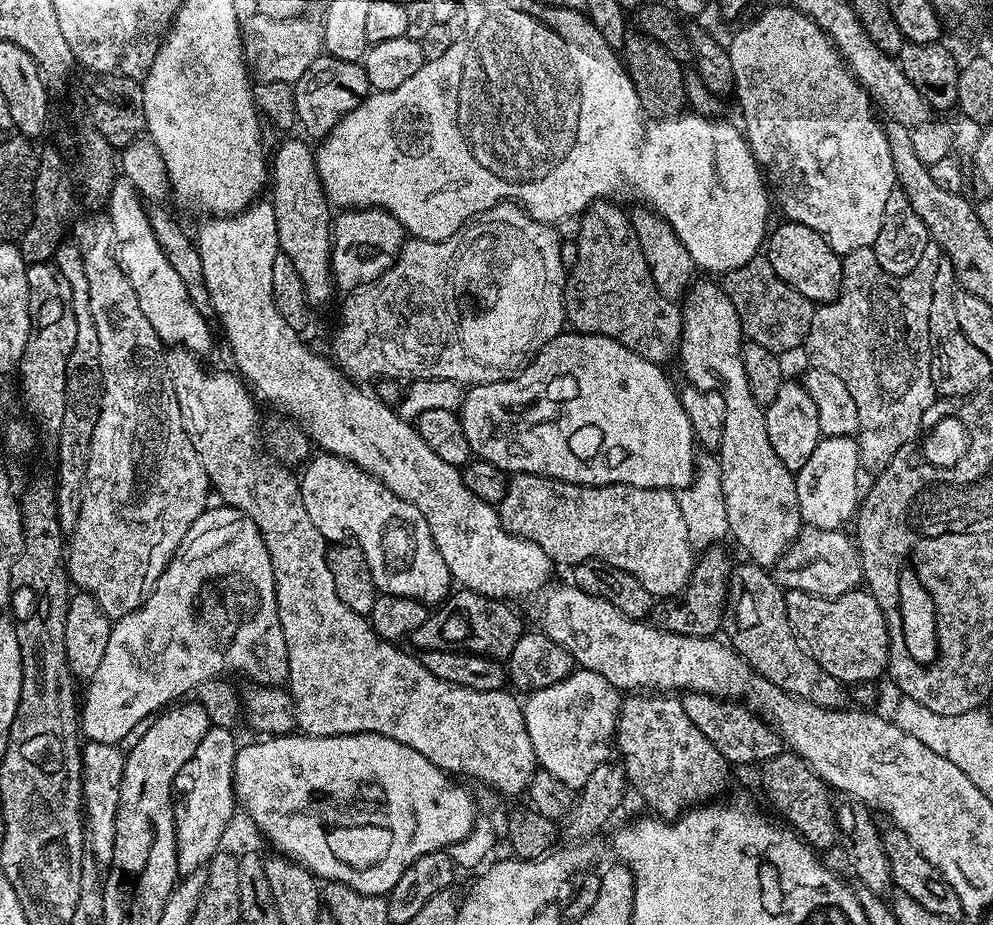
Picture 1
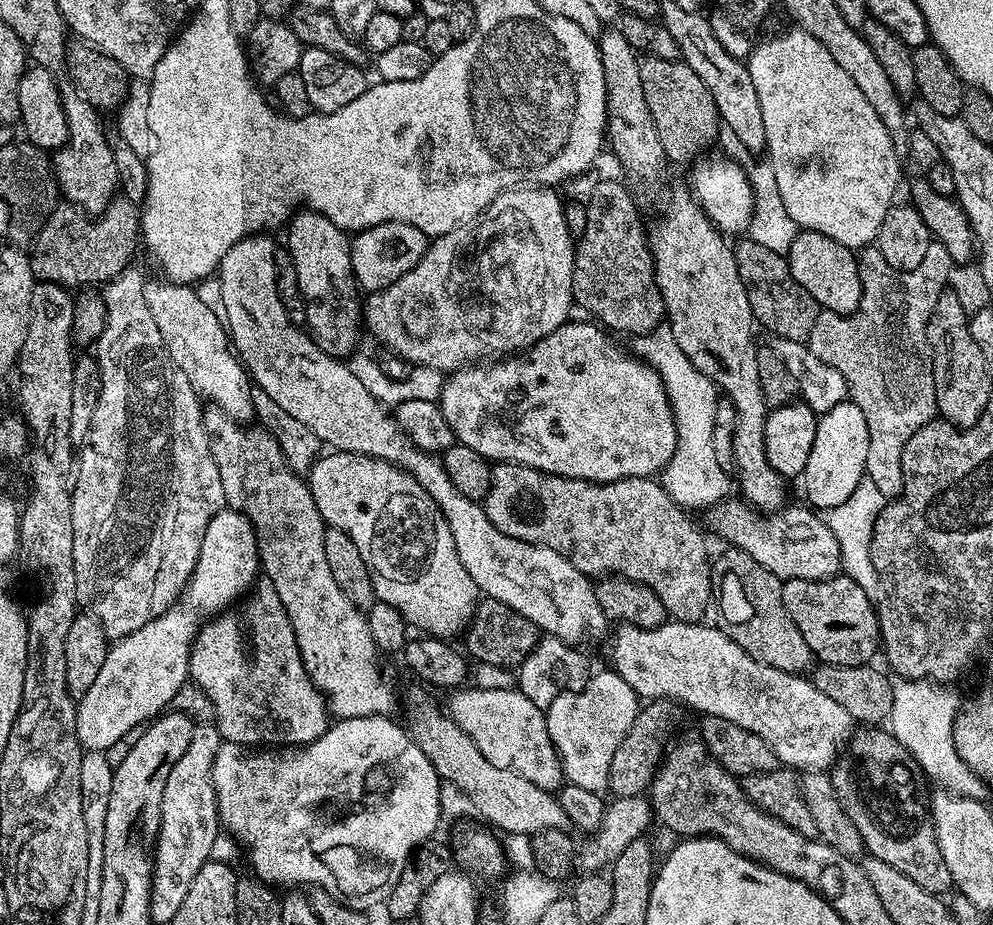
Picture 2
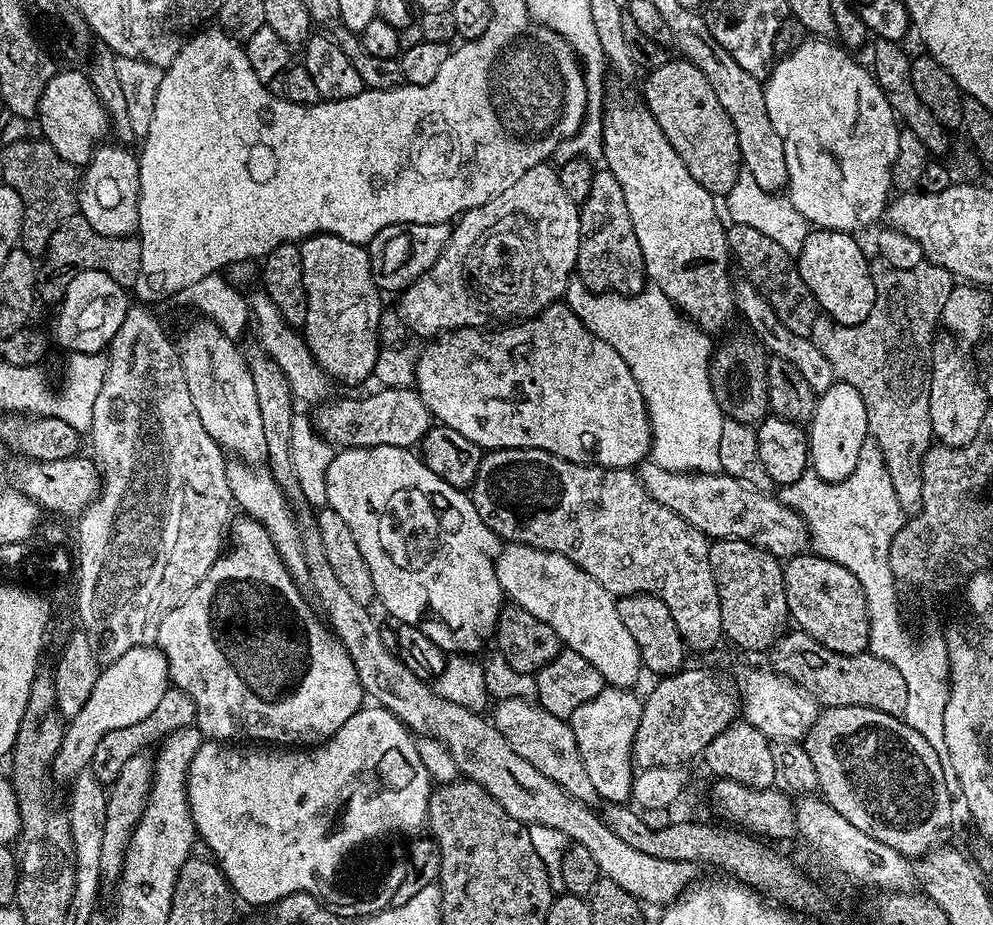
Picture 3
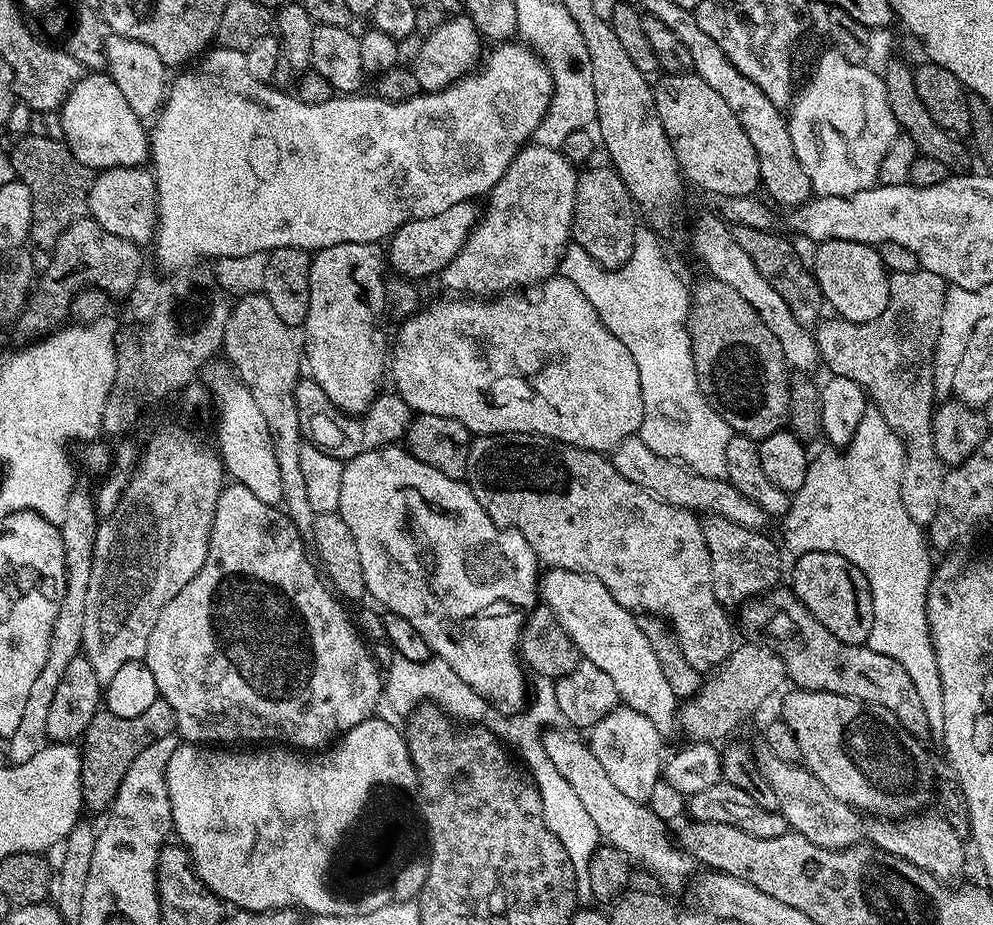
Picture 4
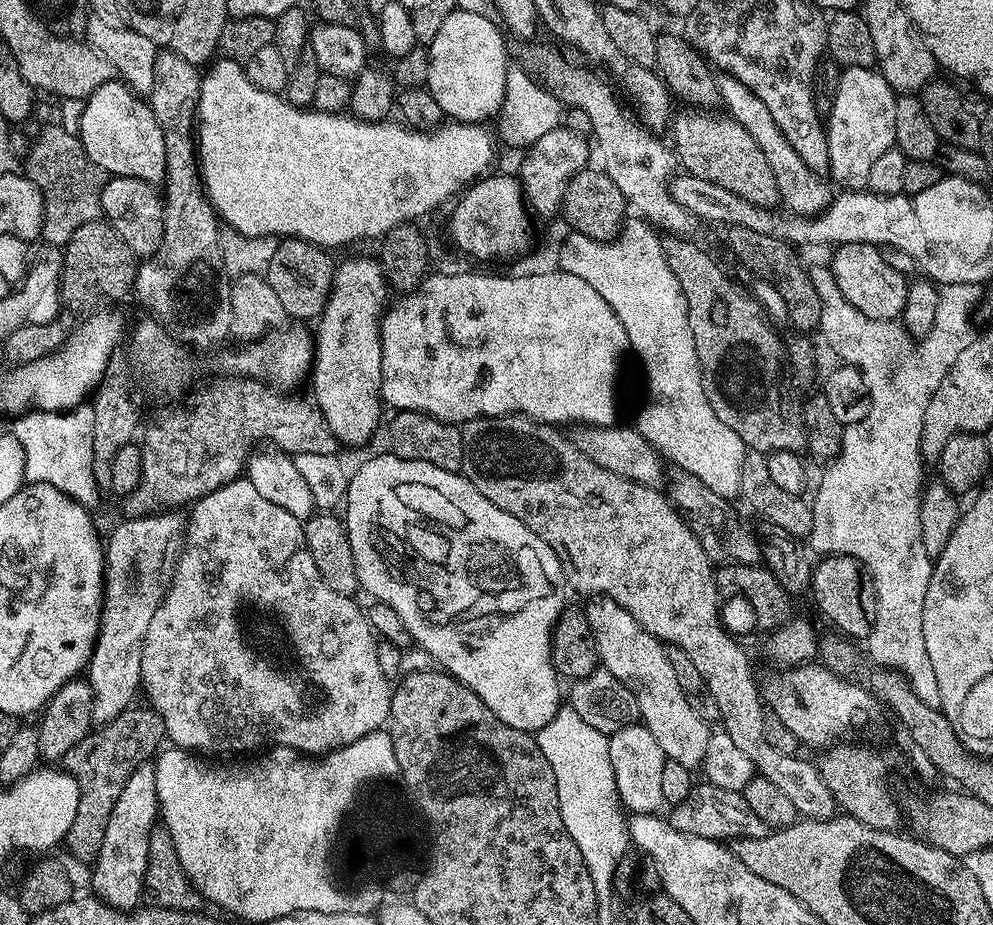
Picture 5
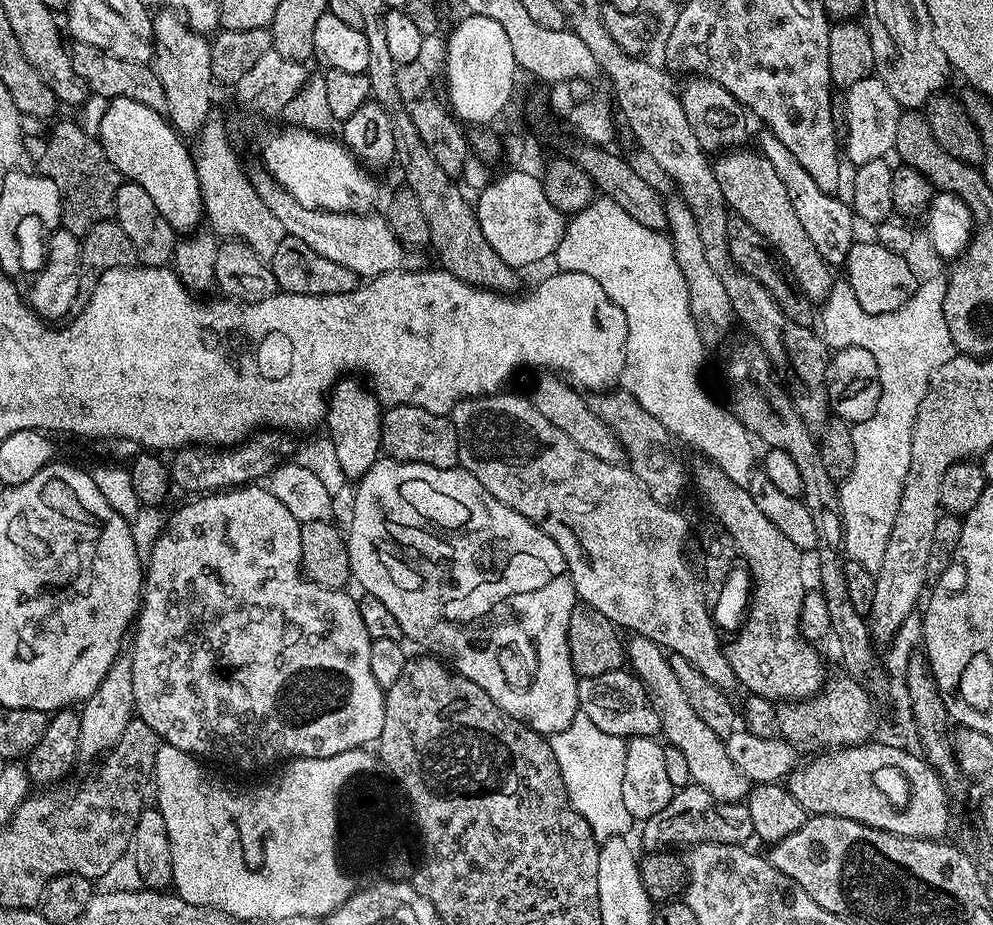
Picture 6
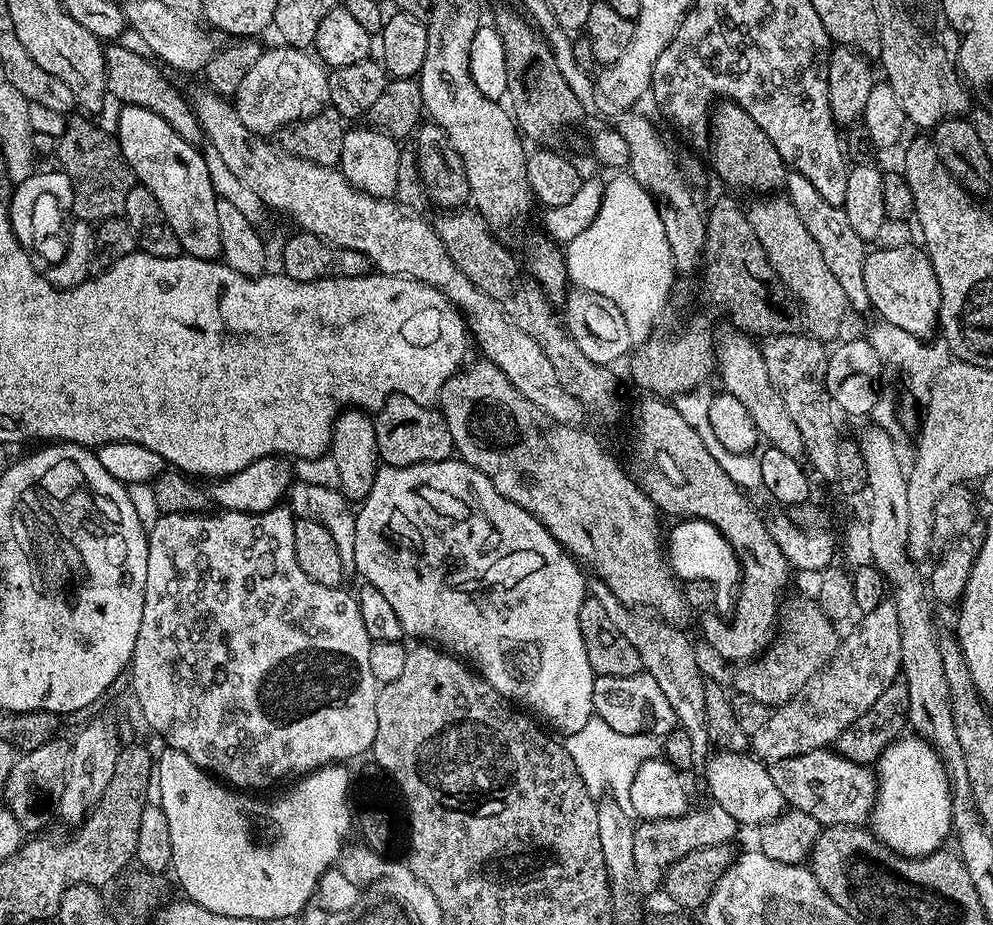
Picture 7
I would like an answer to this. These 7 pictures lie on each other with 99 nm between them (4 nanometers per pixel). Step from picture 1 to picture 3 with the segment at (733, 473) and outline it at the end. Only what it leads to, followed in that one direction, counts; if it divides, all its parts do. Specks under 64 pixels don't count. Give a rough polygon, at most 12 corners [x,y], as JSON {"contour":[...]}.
{"contour":[[632,88],[604,151],[647,279],[717,334],[736,311],[717,197]]}

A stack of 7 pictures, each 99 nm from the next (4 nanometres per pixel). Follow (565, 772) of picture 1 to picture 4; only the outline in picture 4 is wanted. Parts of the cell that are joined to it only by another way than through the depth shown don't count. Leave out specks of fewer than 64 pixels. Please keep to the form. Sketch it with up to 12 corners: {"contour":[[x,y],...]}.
{"contour":[[618,706],[591,728],[594,758],[626,798],[662,780],[662,733]]}

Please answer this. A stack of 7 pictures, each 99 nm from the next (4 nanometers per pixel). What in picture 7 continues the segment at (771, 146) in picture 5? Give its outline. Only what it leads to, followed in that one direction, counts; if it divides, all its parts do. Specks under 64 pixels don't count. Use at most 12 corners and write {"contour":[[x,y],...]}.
{"contour":[[789,171],[798,210],[849,309],[868,312],[866,242],[846,210]]}

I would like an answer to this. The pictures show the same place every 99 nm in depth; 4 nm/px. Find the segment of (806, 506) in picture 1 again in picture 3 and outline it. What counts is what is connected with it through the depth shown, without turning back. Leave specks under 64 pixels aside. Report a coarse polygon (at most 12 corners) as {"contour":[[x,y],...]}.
{"contour":[[836,381],[808,424],[812,470],[828,483],[857,468],[869,439],[861,394]]}

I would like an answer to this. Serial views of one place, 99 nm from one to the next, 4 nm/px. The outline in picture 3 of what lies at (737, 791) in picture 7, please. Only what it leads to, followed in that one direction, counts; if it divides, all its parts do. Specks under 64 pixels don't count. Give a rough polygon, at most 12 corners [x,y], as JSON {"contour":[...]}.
{"contour":[[508,542],[504,595],[605,685],[629,690],[640,646],[611,596],[557,552]]}

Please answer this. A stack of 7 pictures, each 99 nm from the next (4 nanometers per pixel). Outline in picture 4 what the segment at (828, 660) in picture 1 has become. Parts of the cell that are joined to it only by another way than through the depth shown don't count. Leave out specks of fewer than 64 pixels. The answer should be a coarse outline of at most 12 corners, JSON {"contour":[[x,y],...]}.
{"contour":[[842,554],[795,557],[790,587],[834,638],[867,644],[874,606]]}

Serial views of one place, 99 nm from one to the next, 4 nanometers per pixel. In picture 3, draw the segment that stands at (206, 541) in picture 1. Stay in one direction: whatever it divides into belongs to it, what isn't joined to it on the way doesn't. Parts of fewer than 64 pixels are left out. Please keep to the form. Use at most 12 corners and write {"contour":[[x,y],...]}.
{"contour":[[155,646],[101,671],[67,721],[55,775],[75,778],[110,730],[154,714],[168,687]]}

